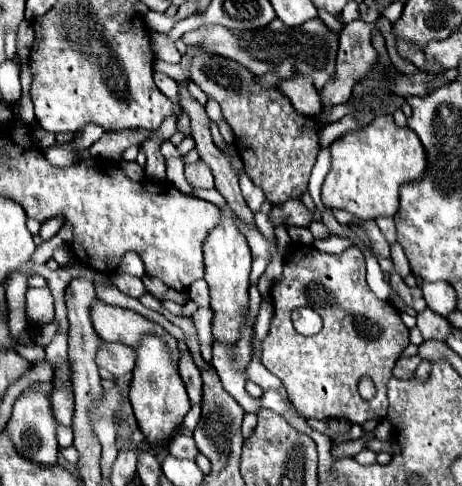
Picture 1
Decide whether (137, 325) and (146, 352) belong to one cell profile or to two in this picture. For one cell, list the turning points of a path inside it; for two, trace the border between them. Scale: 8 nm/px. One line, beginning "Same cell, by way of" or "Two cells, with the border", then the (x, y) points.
Two cells, with the border (135, 349), (139, 345), (141, 338), (145, 334), (155, 333), (166, 338), (168, 347), (170, 347), (172, 357), (174, 357), (174, 359), (178, 361)

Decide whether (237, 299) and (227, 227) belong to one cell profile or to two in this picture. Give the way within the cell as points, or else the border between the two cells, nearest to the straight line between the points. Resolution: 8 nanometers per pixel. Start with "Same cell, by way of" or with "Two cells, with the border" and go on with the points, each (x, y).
Same cell, by way of (241, 287), (233, 274)

